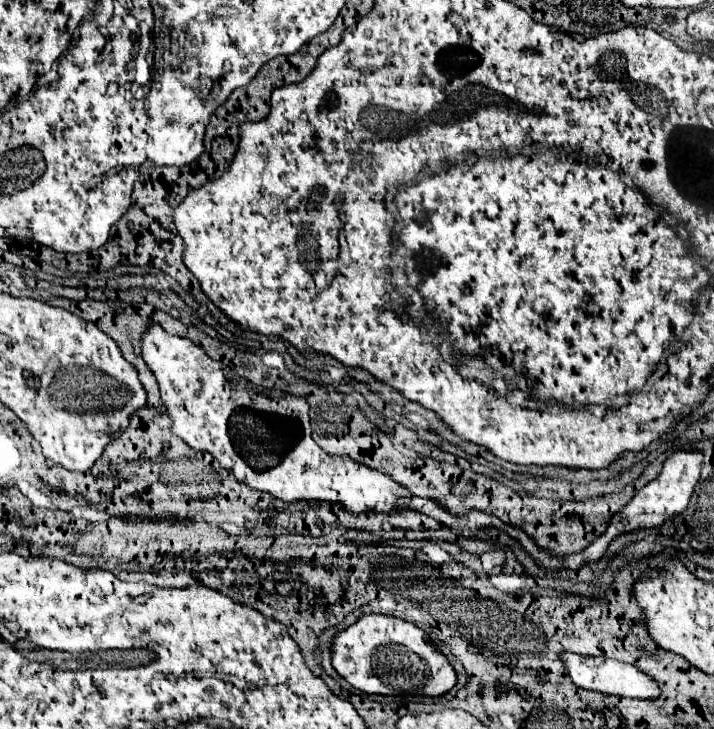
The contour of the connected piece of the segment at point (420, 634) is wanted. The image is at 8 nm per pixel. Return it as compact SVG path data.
M364 614L356 624L338 632L332 644L332 666L336 672L354 688L366 694L382 694L382 696L442 696L450 692L458 678L450 664L450 660L438 650L438 646L430 640L430 636L418 626L384 614Z

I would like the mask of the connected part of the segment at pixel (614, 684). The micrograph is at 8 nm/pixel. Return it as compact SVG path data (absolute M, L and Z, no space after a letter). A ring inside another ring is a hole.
M562 654L562 660L566 662L568 674L578 688L594 690L594 692L602 692L602 694L624 696L624 698L638 698L638 700L660 698L658 682L632 664L618 662L618 660L604 660L604 658L586 658L586 656L578 656L578 654Z

